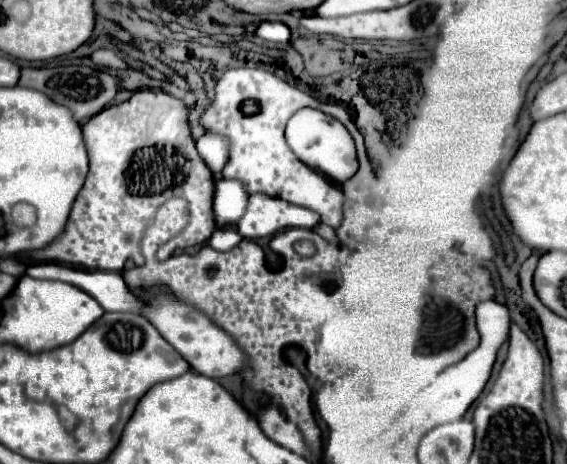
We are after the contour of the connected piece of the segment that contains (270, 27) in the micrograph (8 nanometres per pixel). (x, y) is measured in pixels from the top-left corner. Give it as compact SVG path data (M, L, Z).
M263 22L257 28L257 36L269 42L289 42L291 30L283 22Z

